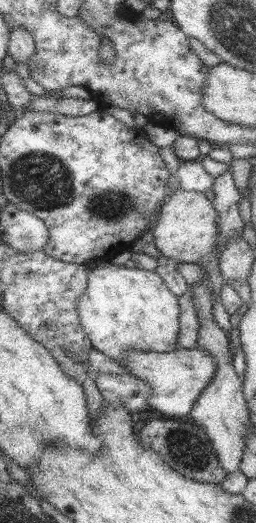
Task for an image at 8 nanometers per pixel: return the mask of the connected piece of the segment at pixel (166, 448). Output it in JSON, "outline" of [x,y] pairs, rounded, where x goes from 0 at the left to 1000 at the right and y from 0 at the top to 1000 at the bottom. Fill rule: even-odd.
{"outline":[[[594,801],[570,805],[539,836],[566,859],[621,866],[645,885],[695,901],[715,912],[754,920],[863,925],[891,906],[855,885],[852,870],[820,845],[801,820],[762,805],[715,801]]]}

